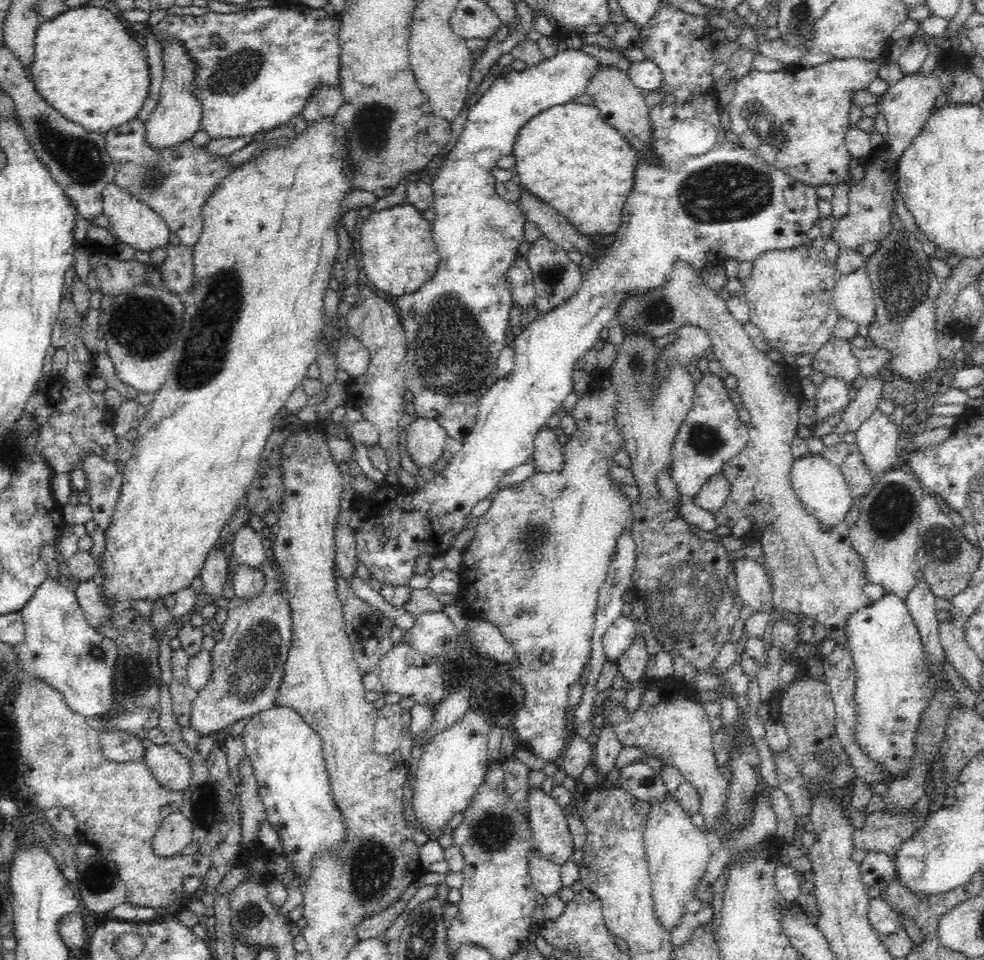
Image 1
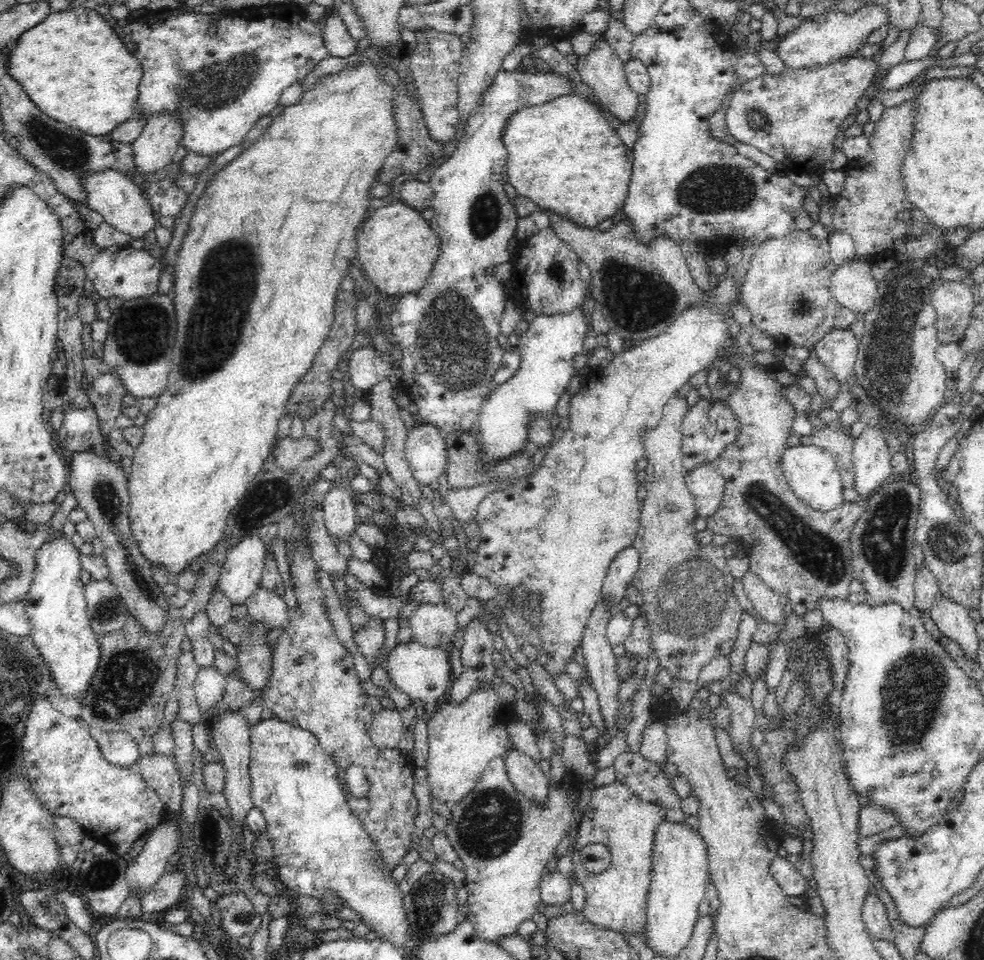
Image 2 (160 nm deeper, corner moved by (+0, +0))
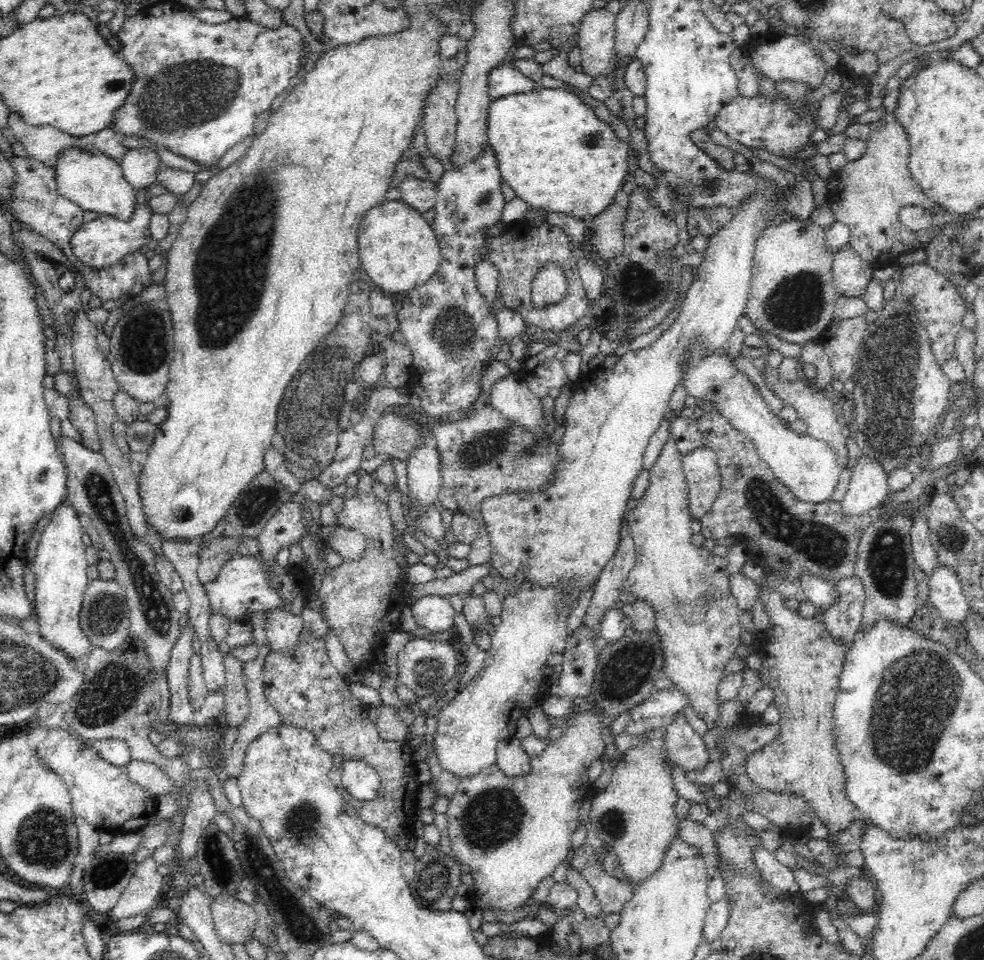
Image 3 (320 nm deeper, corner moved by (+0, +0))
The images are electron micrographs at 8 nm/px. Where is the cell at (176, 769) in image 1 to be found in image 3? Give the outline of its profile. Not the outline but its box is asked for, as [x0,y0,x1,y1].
[127,759,173,795]

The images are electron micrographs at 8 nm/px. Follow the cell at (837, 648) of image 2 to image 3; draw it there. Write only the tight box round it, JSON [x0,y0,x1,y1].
[821,575,866,644]

